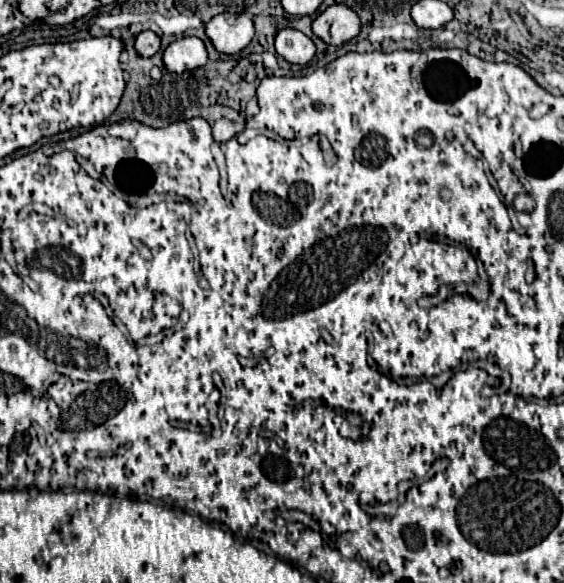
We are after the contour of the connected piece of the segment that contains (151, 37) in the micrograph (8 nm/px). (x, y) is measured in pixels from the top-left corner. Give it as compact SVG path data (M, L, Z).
M142 31L136 37L136 51L142 57L152 57L158 53L158 49L160 49L160 37L154 31Z

